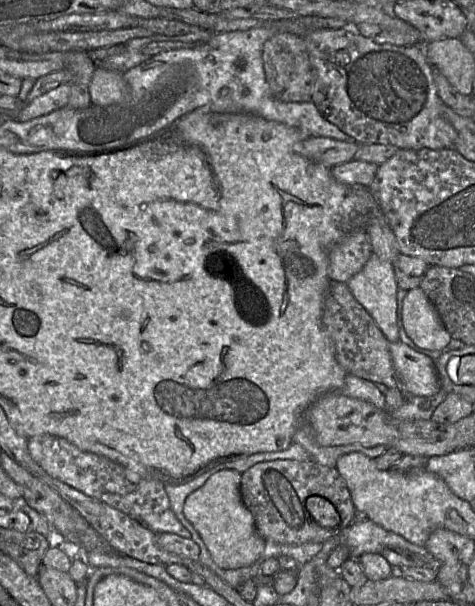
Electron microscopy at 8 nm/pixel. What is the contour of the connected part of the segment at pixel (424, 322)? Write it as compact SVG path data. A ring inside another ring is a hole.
M419 287L407 291L401 322L408 337L422 349L440 350L452 340L437 310Z

